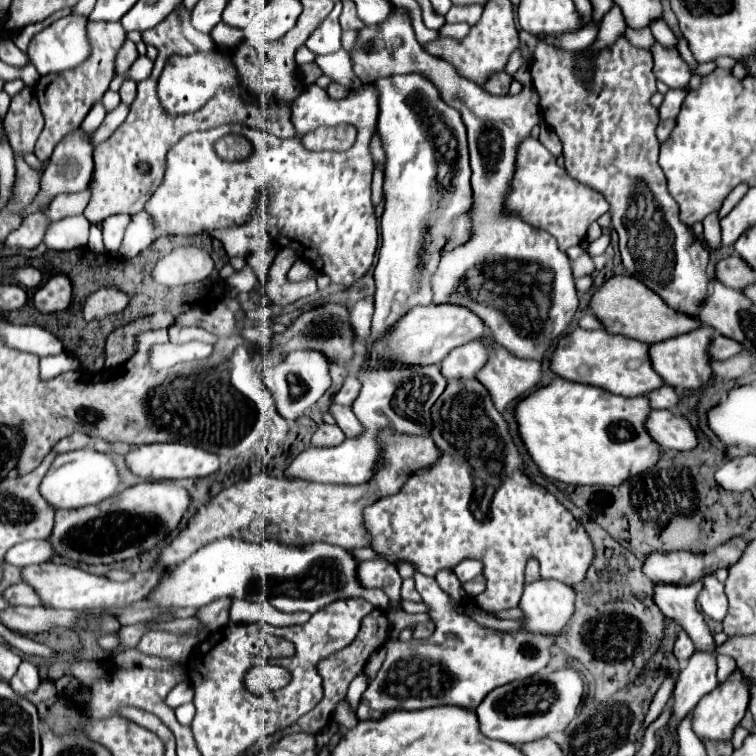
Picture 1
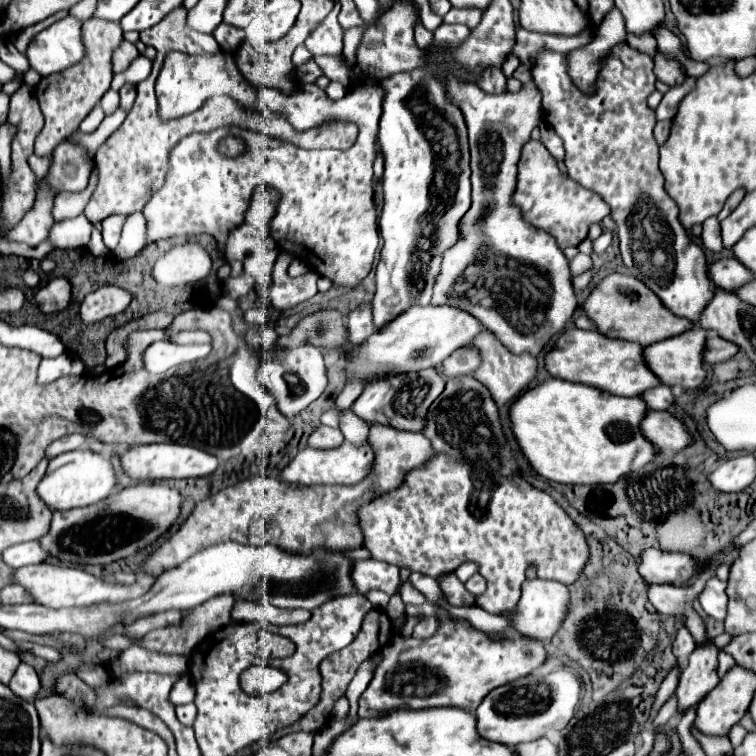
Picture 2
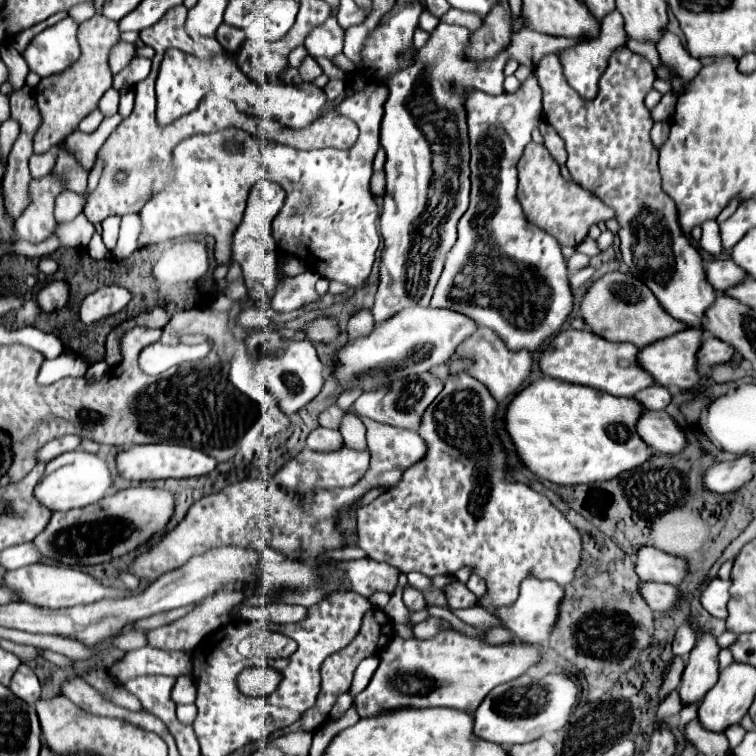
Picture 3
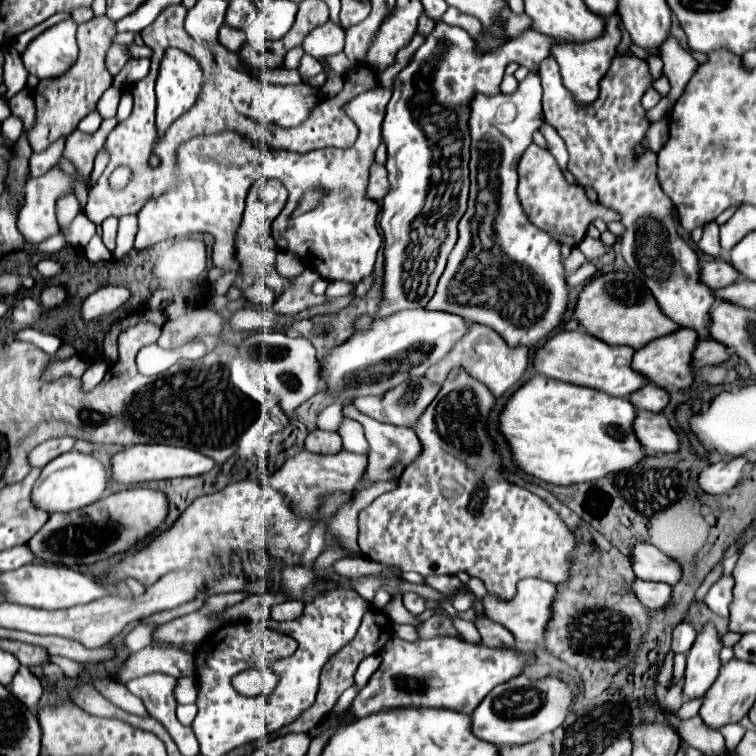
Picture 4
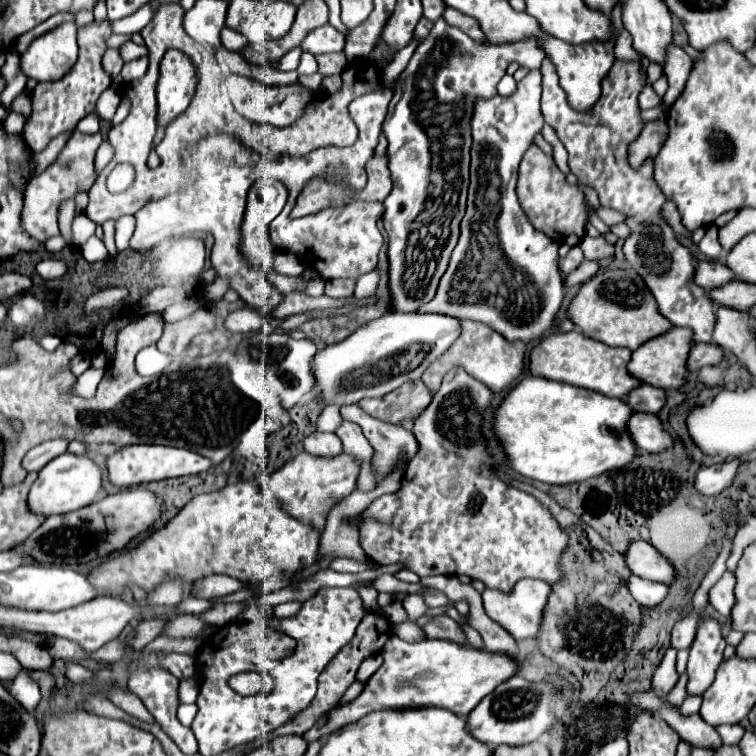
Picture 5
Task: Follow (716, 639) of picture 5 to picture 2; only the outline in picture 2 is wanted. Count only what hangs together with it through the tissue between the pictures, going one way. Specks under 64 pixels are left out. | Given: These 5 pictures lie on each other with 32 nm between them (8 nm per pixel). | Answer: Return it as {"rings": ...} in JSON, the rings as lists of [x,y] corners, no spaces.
{"rings":[[[712,644],[712,648],[696,648],[690,656],[688,666],[680,672],[676,698],[678,698],[678,712],[684,714],[686,710],[694,708],[716,684],[720,678],[716,676],[718,668],[718,648]]]}

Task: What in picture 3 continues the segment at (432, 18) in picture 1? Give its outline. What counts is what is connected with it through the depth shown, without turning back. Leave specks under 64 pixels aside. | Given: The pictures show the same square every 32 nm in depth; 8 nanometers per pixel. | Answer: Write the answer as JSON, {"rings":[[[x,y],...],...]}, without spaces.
{"rings":[[[428,8],[426,10],[422,10],[422,14],[420,14],[420,28],[424,28],[426,32],[432,32],[436,26],[440,24],[440,18],[436,18],[436,16],[430,16],[428,14]]]}

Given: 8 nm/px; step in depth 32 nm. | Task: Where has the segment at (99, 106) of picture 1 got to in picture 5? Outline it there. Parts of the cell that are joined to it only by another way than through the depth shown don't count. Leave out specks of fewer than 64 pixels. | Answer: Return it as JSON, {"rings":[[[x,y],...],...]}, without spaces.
{"rings":[[[88,114],[78,122],[78,130],[84,134],[96,134],[100,130],[100,118],[98,114]]]}

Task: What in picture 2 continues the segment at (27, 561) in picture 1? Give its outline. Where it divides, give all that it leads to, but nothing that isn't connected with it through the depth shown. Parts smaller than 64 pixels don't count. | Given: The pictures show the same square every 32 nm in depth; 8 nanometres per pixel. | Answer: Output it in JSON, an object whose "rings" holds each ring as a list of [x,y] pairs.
{"rings":[[[32,540],[32,542],[22,542],[22,544],[16,544],[16,546],[8,548],[2,558],[8,566],[22,568],[22,566],[28,566],[28,564],[40,564],[48,556],[50,554],[42,548],[42,544],[38,540]]]}

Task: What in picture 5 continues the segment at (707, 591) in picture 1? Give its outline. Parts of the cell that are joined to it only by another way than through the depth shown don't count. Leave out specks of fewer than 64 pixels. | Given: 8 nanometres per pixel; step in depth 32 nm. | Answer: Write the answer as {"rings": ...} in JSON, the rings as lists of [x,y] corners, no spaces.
{"rings":[[[724,572],[724,576],[708,592],[708,604],[725,617],[730,616],[734,604],[734,582],[734,574]]]}

